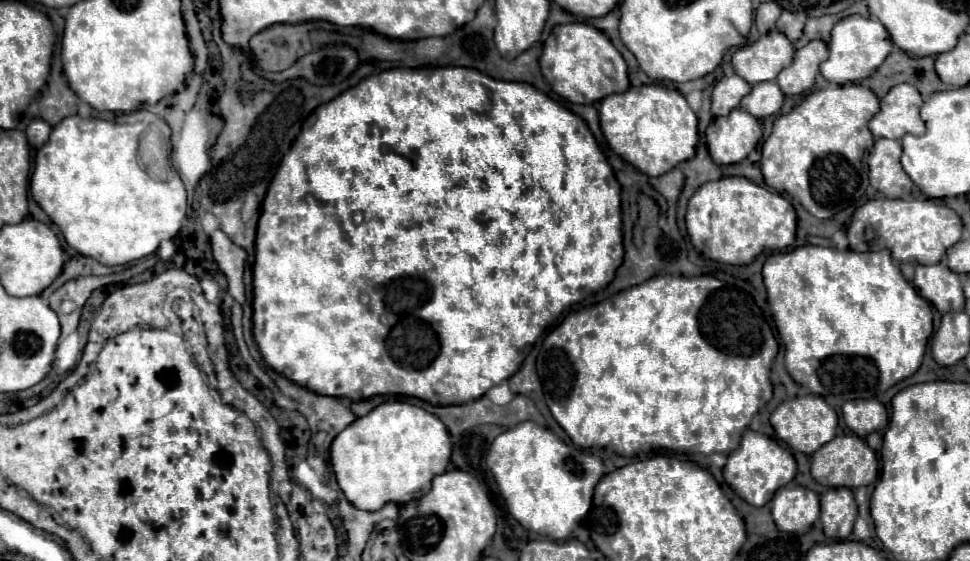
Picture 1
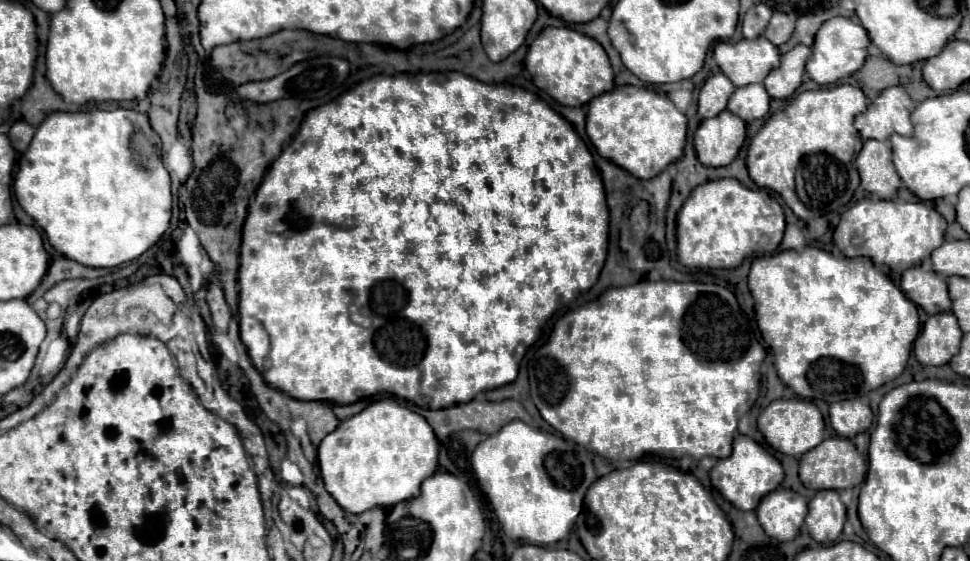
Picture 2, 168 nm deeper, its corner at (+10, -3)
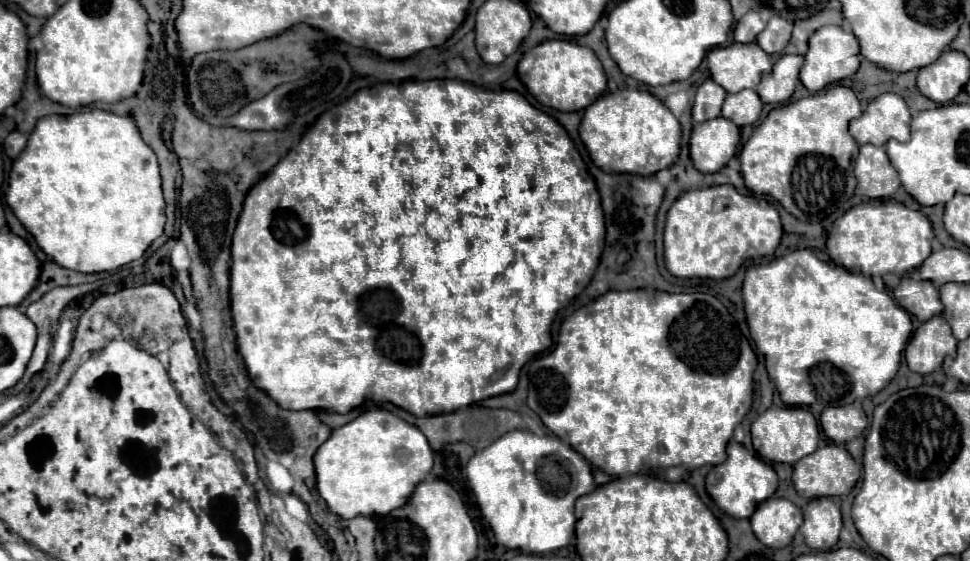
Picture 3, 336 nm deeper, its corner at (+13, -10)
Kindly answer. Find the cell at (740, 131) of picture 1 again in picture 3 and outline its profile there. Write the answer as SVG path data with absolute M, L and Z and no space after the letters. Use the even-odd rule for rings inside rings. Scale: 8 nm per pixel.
M719 116L693 126L693 134L689 140L689 154L693 166L707 174L719 172L737 152L739 146L739 128Z

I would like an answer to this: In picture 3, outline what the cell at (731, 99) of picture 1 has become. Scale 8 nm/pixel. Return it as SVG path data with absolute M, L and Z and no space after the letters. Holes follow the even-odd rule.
M705 80L695 94L695 104L693 104L693 122L705 122L711 118L721 116L721 106L725 102L727 92L715 84L713 80Z

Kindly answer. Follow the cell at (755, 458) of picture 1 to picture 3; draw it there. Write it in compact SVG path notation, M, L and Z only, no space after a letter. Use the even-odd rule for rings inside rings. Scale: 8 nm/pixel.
M731 440L727 444L727 460L711 468L705 480L705 488L713 502L733 518L749 518L759 502L771 498L777 490L777 474L771 464L761 460L757 454L749 452L743 444Z

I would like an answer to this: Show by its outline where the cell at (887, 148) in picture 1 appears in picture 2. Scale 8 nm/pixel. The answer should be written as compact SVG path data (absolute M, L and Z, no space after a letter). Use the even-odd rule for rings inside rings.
M864 141L862 151L856 157L856 167L862 179L862 187L880 199L896 197L902 181L892 163L890 141Z

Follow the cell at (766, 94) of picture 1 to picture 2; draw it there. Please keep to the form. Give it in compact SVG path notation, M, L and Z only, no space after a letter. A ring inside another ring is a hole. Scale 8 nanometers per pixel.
M762 83L738 87L728 101L728 109L744 121L762 119L770 109L770 95Z

